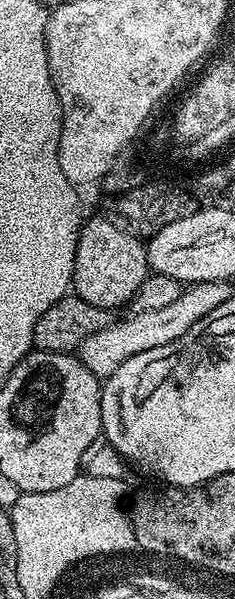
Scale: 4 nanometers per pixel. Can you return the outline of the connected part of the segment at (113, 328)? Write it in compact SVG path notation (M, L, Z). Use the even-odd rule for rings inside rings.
M181 290L174 302L161 306L158 310L132 312L125 320L109 322L102 330L90 334L80 343L78 359L86 371L97 378L107 378L122 366L134 354L146 354L146 350L158 350L158 346L166 346L166 342L174 342L174 338L182 338L186 330L190 330L194 319L192 313L192 296L188 290Z

